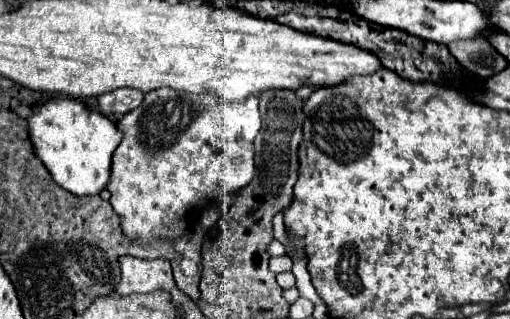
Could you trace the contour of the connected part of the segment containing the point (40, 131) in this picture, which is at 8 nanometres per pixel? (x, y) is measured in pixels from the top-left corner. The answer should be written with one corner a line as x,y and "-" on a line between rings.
54,98
34,110
28,118
28,134
36,158
48,168
54,182
76,194
100,194
110,180
112,154
122,140
120,130
98,110
90,110
84,102
72,98

